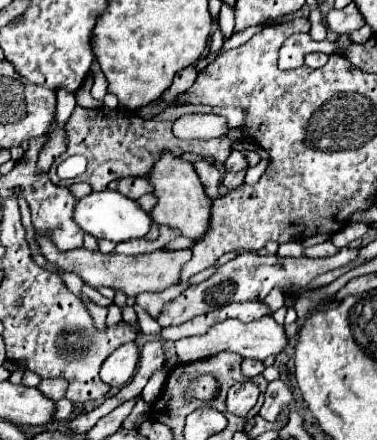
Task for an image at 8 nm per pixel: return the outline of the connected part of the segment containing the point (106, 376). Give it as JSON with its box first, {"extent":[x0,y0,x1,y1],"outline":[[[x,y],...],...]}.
{"extent":[100,343,140,387],"outline":[[[126,343],[122,347],[116,347],[102,363],[100,379],[110,387],[126,385],[136,371],[138,359],[140,359],[140,349],[136,343]]]}

